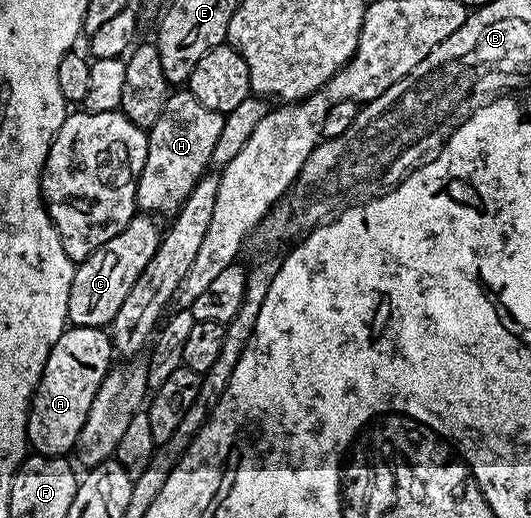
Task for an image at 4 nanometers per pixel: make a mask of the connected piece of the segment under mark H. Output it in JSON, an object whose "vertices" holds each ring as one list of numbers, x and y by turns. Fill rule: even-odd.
{"vertices":[[187,90,171,93,162,110,162,118,147,129,146,162,136,187,136,207,144,214,175,214,186,202,190,190,209,171,218,134,222,134,224,116,198,102]]}

